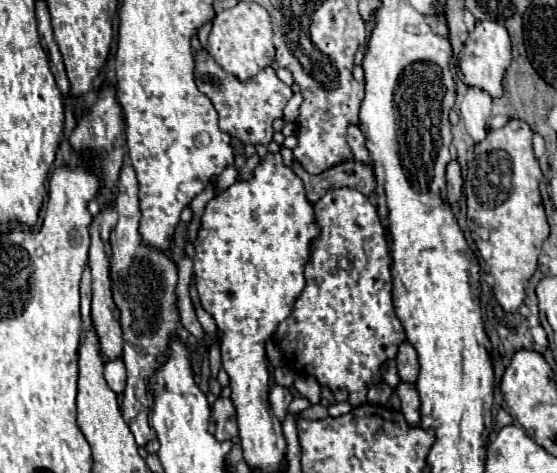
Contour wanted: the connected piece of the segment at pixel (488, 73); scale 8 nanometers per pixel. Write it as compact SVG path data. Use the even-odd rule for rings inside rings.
M492 20L476 22L476 28L470 32L468 40L464 42L464 50L460 52L458 68L460 68L462 82L466 86L482 88L492 98L500 98L504 94L502 78L504 78L504 72L510 66L510 62L512 62L510 38L508 38L508 32L504 30L504 26L500 26L498 22L492 22Z

